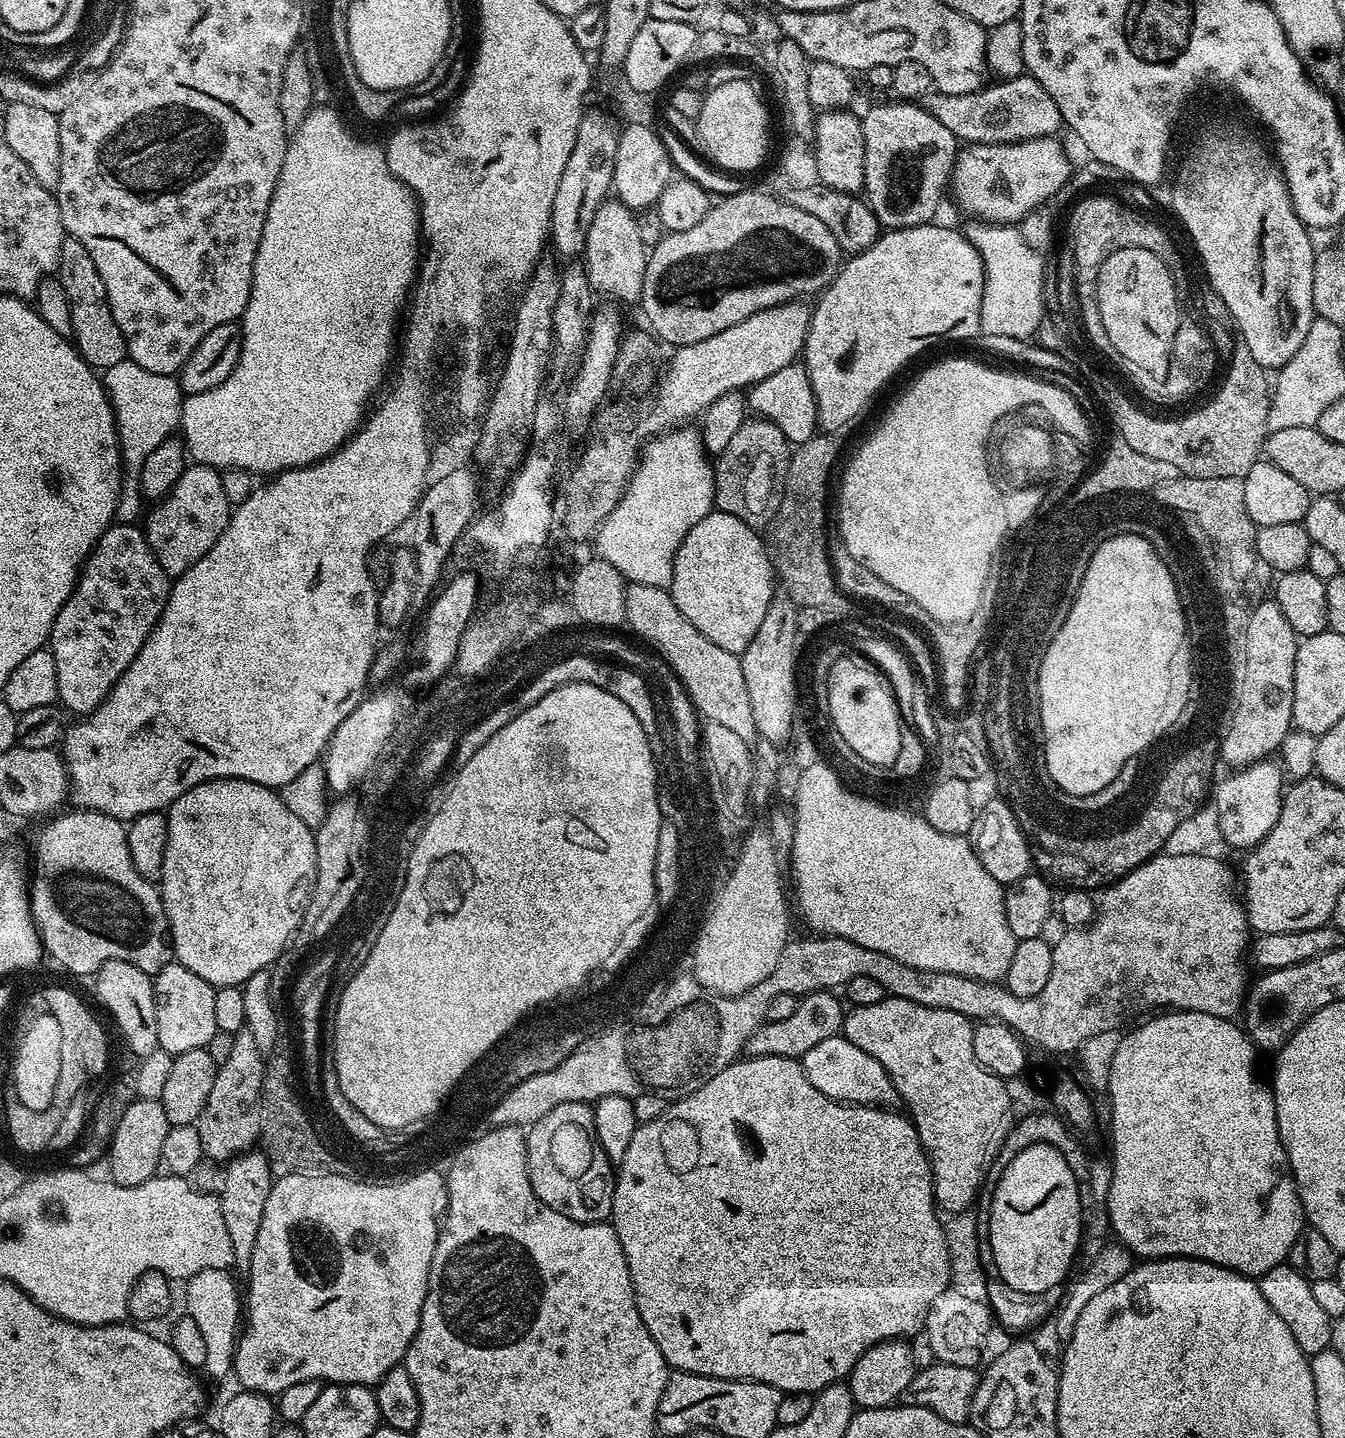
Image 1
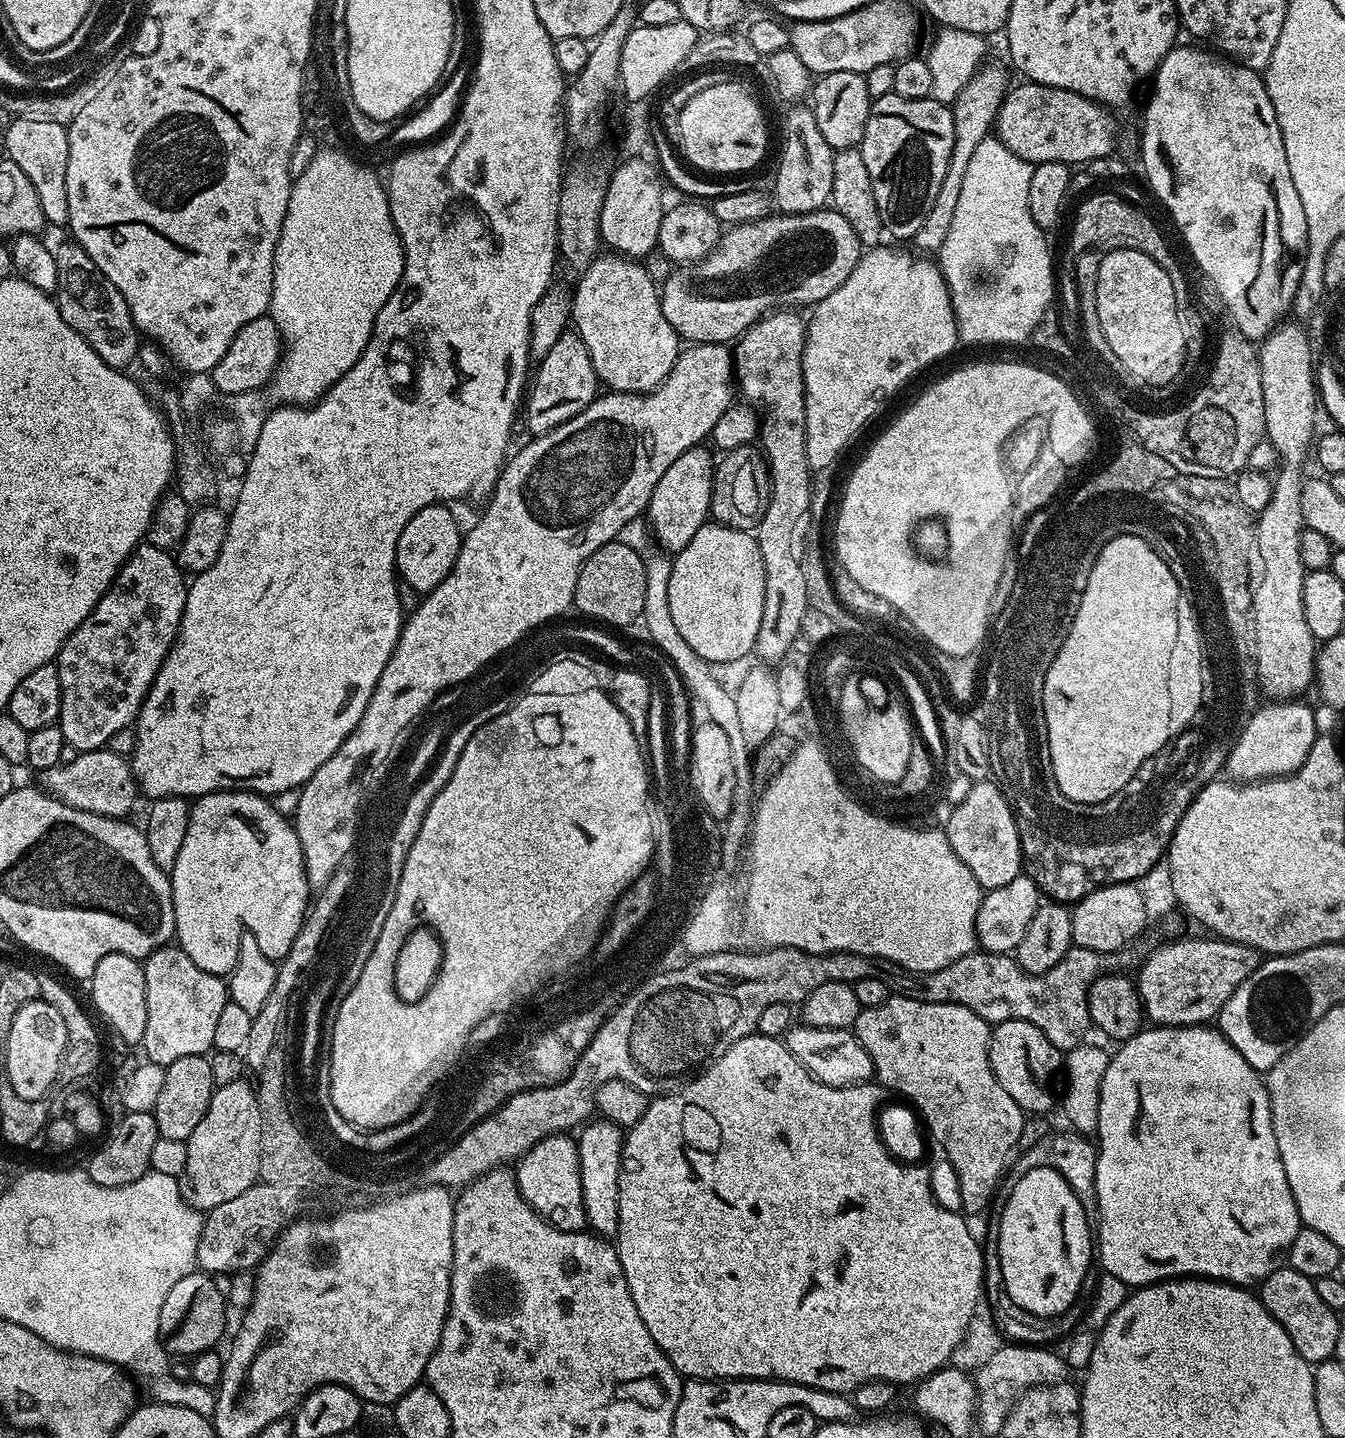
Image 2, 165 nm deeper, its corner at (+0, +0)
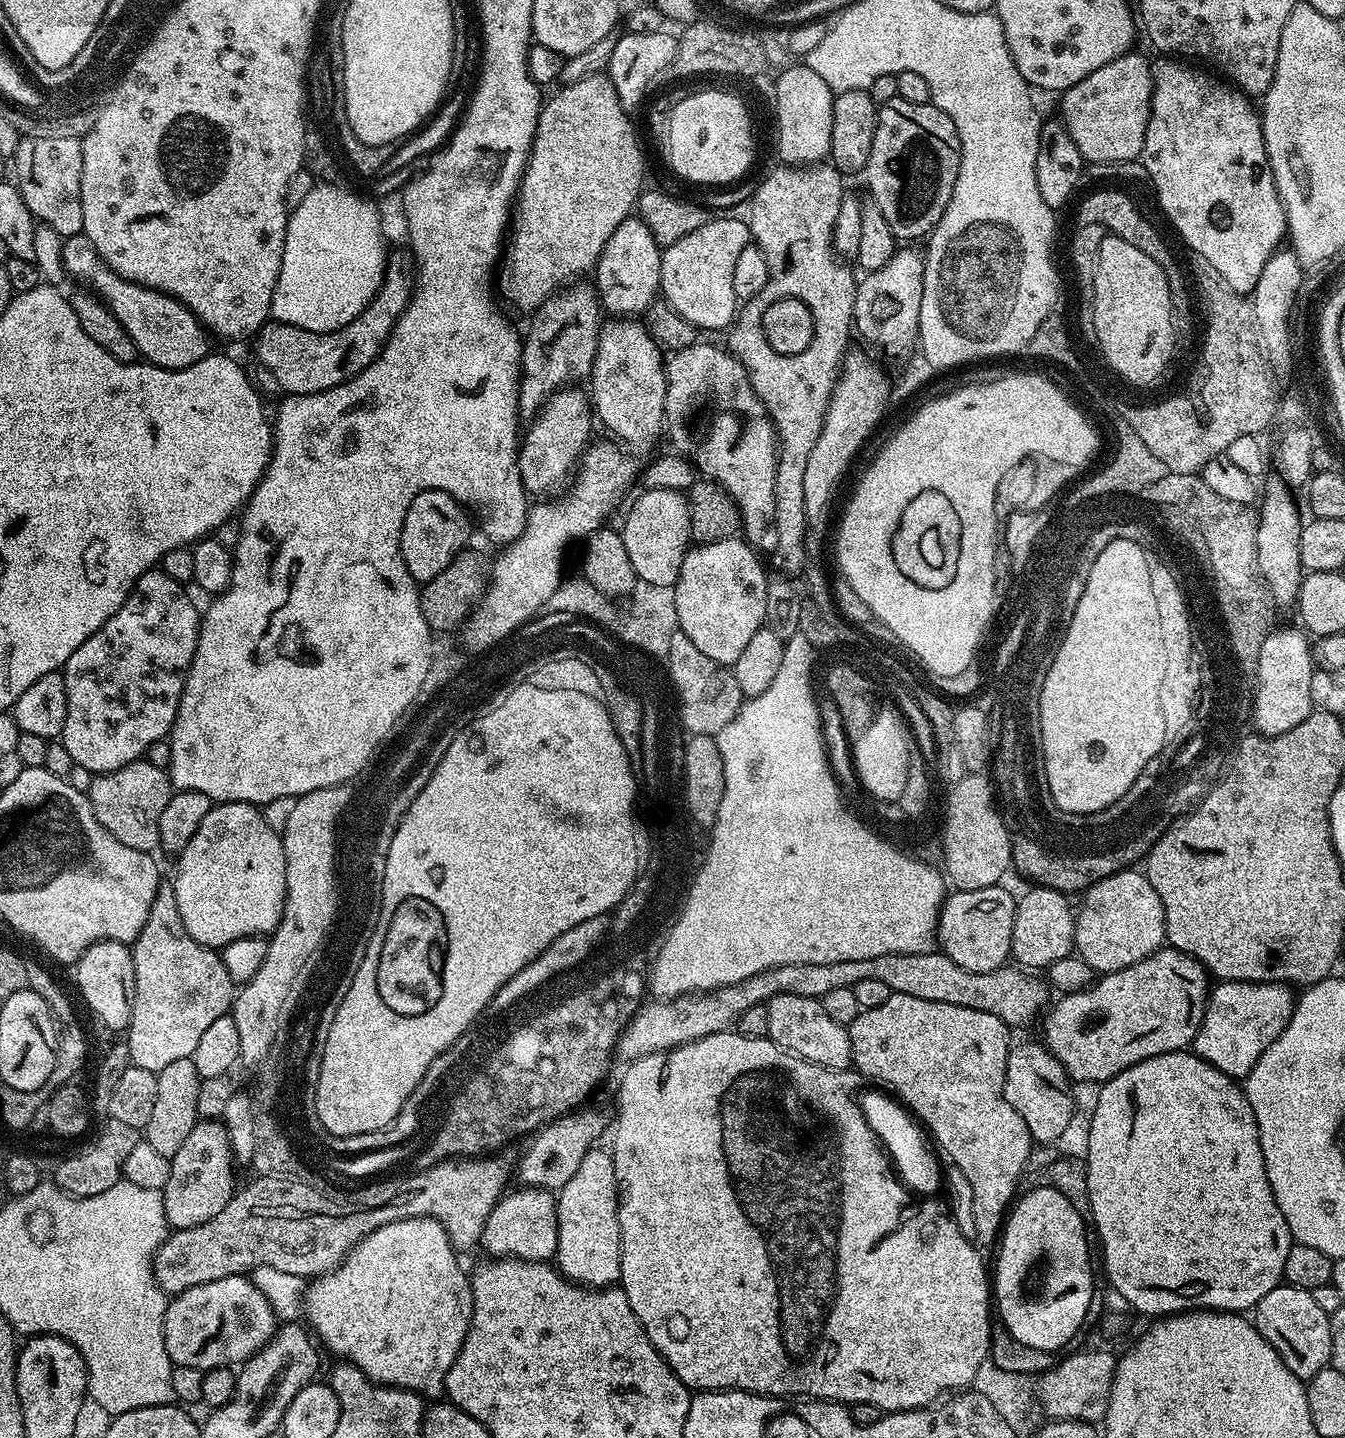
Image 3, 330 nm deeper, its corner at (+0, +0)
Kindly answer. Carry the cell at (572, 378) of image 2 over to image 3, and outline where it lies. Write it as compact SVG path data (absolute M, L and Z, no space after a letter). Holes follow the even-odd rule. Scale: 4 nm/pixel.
M570 386L552 395L531 419L530 428L521 437L518 449L519 474L529 495L538 498L561 495L567 489L572 471L591 441L594 425L592 407L589 397L580 390Z

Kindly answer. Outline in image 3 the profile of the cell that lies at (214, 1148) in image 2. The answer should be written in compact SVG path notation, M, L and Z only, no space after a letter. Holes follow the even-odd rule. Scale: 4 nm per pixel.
M200 1120L196 1123L194 1130L190 1130L190 1135L186 1137L186 1142L182 1142L178 1154L174 1154L170 1159L172 1162L170 1178L166 1178L166 1186L162 1190L164 1216L168 1220L169 1229L179 1230L202 1226L202 1222L210 1222L214 1214L222 1214L222 1210L226 1210L226 1202L230 1202L230 1198L237 1191L238 1183L236 1184L236 1176L232 1173L234 1157L230 1138L220 1120Z

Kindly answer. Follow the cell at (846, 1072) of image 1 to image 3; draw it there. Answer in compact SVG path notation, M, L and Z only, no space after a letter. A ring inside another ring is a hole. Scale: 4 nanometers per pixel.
M783 992L767 1001L768 1035L785 1052L793 1052L803 1060L814 1062L823 1068L847 1069L852 1064L852 1047L847 1027L833 1022L822 1010L819 999L804 998L798 994Z

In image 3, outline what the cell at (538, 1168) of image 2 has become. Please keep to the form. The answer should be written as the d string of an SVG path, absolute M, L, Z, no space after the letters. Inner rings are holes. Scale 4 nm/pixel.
M520 1186L517 1189L502 1196L494 1210L490 1210L480 1244L492 1258L551 1261L558 1246L556 1196L545 1188Z

